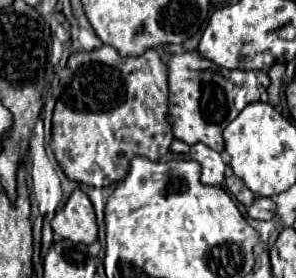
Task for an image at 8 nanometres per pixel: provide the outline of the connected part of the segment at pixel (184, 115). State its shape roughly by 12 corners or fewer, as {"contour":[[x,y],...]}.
{"contour":[[173,55],[175,139],[221,153],[223,129],[261,99],[261,71]]}

